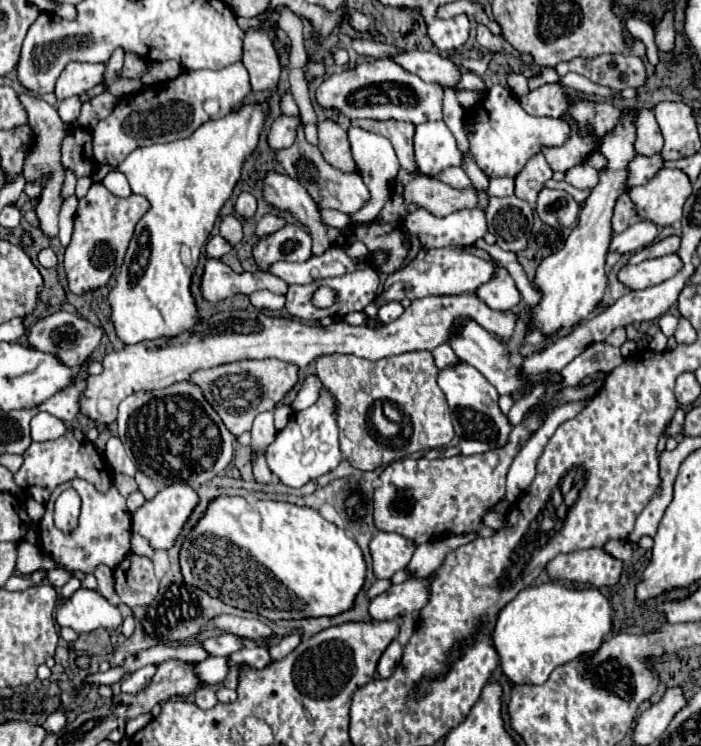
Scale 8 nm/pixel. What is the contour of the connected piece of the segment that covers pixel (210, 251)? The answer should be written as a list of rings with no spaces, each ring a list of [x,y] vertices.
[[[216,235],[216,237],[212,237],[212,239],[206,243],[206,257],[208,257],[208,259],[220,259],[220,257],[226,255],[230,249],[232,249],[232,247],[230,247],[220,235]]]

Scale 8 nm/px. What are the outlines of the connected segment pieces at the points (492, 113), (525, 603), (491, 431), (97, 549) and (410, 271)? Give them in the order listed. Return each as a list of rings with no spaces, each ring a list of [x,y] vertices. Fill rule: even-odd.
[[[500,85],[490,87],[488,97],[474,107],[464,127],[470,141],[470,153],[488,177],[516,177],[526,161],[540,153],[542,147],[560,147],[572,133],[564,119],[528,115],[510,89]]]
[[[544,583],[522,589],[500,609],[492,631],[492,647],[498,653],[502,673],[510,683],[544,683],[558,665],[592,655],[608,635],[612,615],[612,603],[592,587],[574,591],[560,583]]]
[[[458,361],[456,365],[438,371],[438,385],[446,395],[450,415],[452,415],[452,425],[456,435],[460,437],[458,445],[462,455],[484,453],[488,449],[496,449],[506,443],[512,427],[506,415],[498,409],[496,389],[488,383],[488,379],[480,371],[476,371],[472,365],[464,361]]]
[[[84,479],[66,481],[54,489],[54,493],[50,495],[50,499],[46,503],[46,515],[38,523],[38,539],[40,539],[38,541],[40,553],[44,553],[44,557],[54,559],[58,565],[62,565],[66,569],[82,571],[82,573],[94,573],[94,569],[102,563],[108,565],[110,569],[114,569],[130,553],[132,529],[130,529],[130,511],[126,507],[126,499],[118,493],[118,489],[114,485],[110,487],[108,493],[100,493],[94,489],[94,485],[90,485]],[[68,487],[76,489],[76,493],[82,499],[82,507],[80,507],[78,527],[72,533],[62,535],[62,531],[58,531],[54,525],[52,511],[54,511],[56,497]]]
[[[446,247],[446,249],[420,249],[420,253],[404,265],[404,269],[398,269],[396,273],[390,273],[384,283],[384,291],[374,299],[376,307],[390,303],[390,301],[402,301],[402,299],[422,299],[428,295],[460,295],[460,293],[474,293],[482,283],[494,277],[494,263],[484,261],[476,255],[464,253],[460,247]]]

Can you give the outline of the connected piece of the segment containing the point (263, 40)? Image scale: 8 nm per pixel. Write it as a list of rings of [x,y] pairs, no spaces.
[[[248,31],[244,39],[244,67],[250,73],[252,89],[280,89],[280,61],[278,51],[272,45],[272,37],[266,31]]]

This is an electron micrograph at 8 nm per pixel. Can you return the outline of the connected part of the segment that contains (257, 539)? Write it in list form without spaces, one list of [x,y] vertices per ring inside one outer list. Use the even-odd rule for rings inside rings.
[[[234,495],[214,497],[198,523],[184,537],[180,547],[180,571],[186,583],[204,589],[210,597],[236,609],[254,611],[270,621],[332,617],[354,605],[354,597],[364,585],[366,563],[360,547],[344,529],[328,523],[316,509],[298,507],[286,501],[248,501]]]

